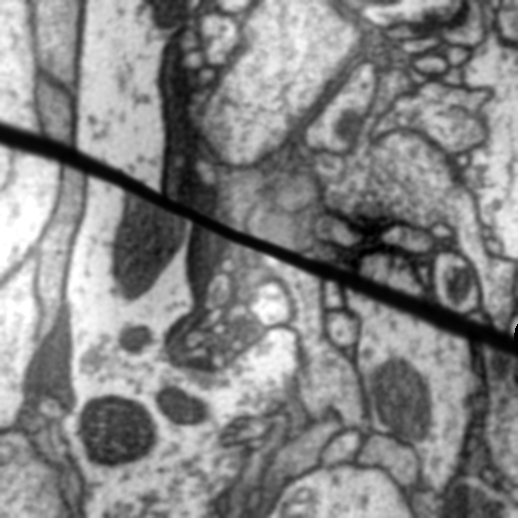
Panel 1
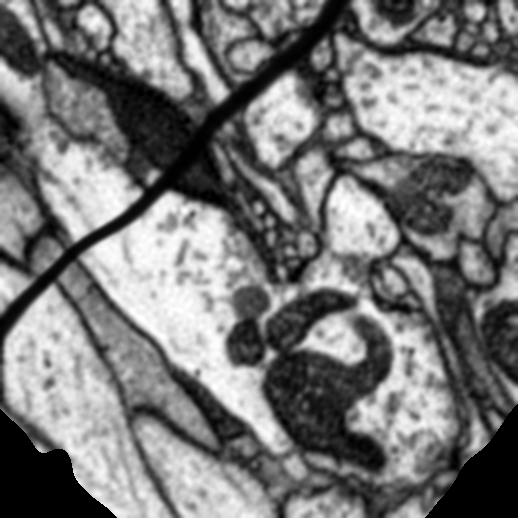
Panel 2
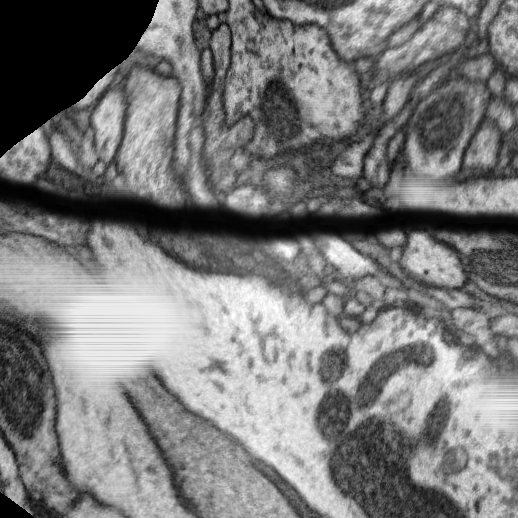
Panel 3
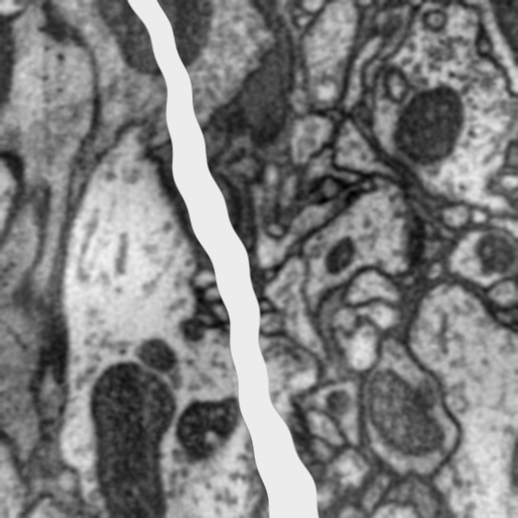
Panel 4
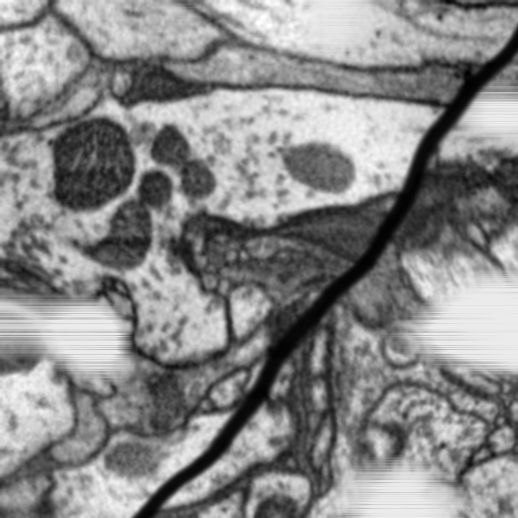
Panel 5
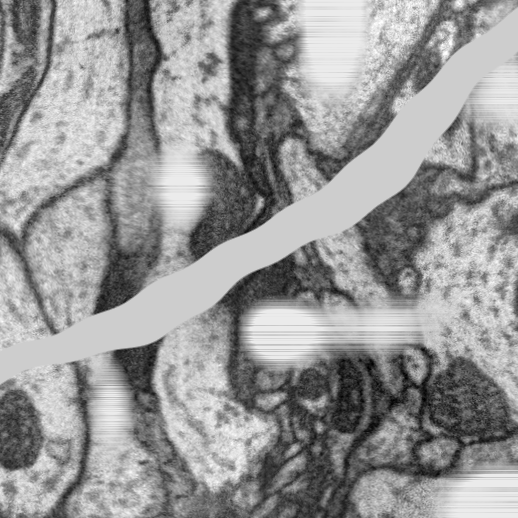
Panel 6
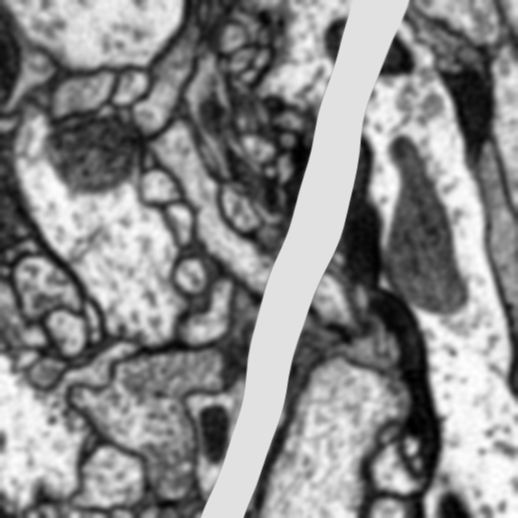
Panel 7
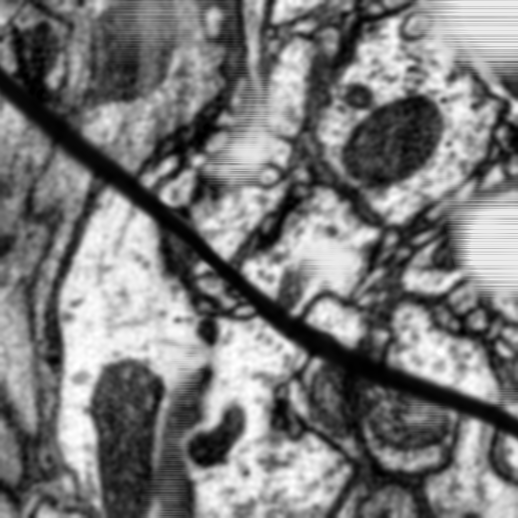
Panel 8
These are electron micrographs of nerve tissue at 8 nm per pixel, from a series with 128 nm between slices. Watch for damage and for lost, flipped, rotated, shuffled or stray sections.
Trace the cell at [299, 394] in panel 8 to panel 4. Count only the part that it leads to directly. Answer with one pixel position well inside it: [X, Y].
[320, 425]

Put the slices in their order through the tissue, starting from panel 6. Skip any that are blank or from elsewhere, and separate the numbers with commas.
6, 7, 1, 5, 2, 3, 4, 8

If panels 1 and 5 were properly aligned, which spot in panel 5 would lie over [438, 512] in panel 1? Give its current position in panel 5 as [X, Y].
[45, 491]

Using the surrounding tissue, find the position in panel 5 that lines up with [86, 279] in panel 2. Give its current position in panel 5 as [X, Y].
[340, 81]

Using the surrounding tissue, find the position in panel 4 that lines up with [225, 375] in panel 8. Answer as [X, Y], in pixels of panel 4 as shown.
[216, 389]

